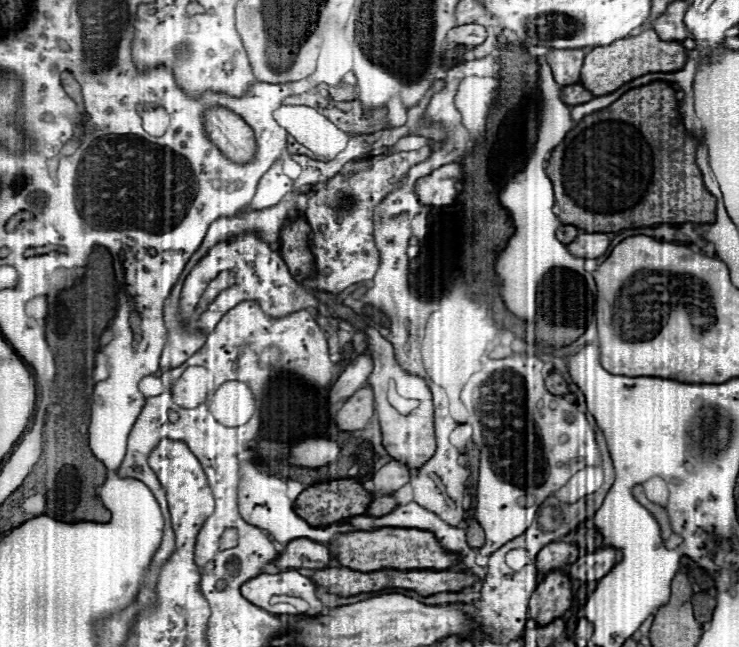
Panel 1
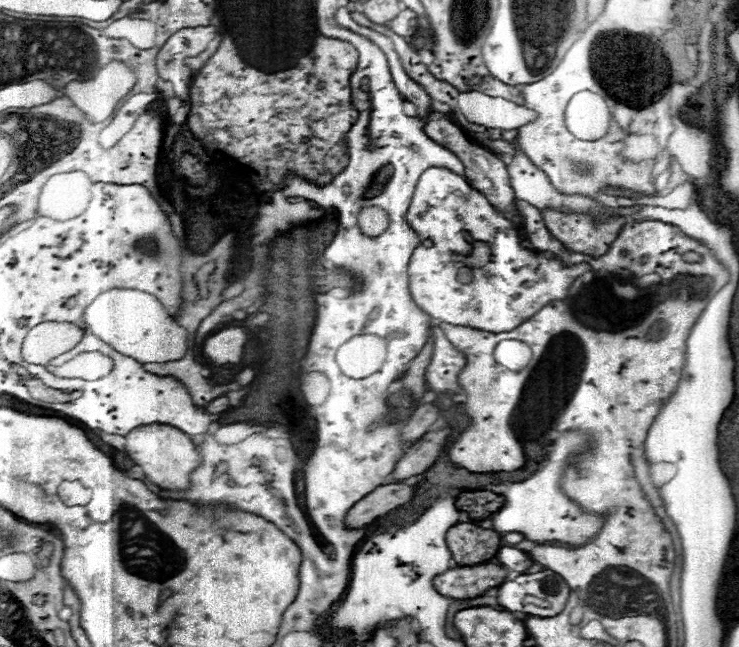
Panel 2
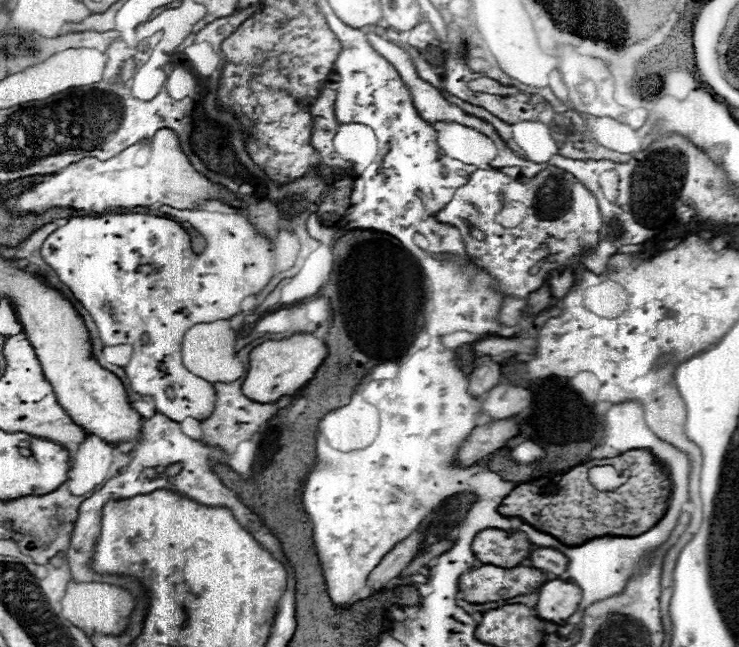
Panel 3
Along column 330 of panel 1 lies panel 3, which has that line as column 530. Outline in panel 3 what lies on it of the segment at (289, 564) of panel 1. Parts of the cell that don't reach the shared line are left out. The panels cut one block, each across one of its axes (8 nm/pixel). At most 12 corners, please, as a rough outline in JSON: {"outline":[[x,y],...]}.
{"outline":[[534,548],[528,560],[552,576],[564,574],[568,558],[554,548]]}

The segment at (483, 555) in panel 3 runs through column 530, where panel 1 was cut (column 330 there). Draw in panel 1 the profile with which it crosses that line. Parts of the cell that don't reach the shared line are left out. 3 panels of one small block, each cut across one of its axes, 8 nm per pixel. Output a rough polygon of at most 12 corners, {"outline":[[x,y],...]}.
{"outline":[[426,530],[338,534],[336,560],[358,572],[446,570],[460,562]]}

